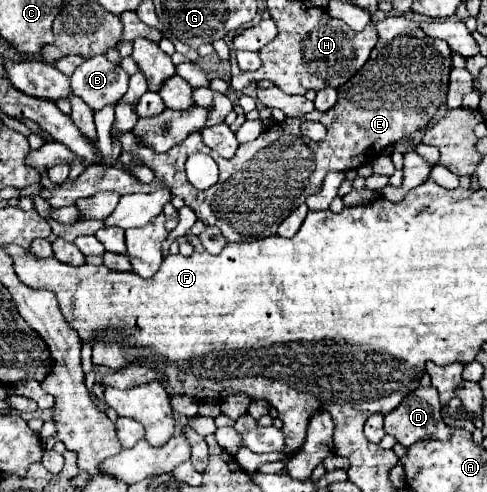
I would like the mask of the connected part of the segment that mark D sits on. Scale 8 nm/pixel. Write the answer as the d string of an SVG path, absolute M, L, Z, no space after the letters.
M416 388L398 408L384 416L384 430L402 446L410 446L422 438L448 440L450 428L444 424L440 410L442 404L436 388Z

